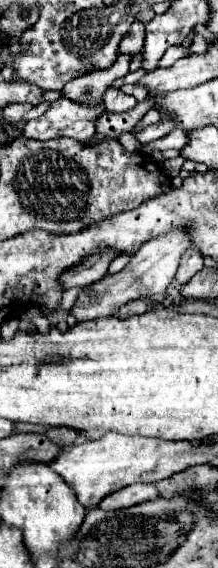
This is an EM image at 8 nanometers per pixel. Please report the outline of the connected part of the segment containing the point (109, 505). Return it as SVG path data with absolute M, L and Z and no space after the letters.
M138 483L138 485L128 485L108 497L104 497L98 507L104 511L116 511L116 509L140 505L144 501L154 501L156 497L158 497L158 489L154 485Z

